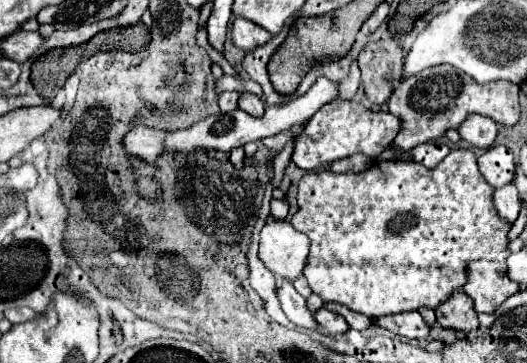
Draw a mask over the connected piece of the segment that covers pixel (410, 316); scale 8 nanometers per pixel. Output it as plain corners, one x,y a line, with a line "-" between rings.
403,312
403,314
389,314
389,316
381,316
377,320
373,320
377,326
395,332
403,338
409,340
419,340
425,338
429,332
429,326
423,322
419,312

